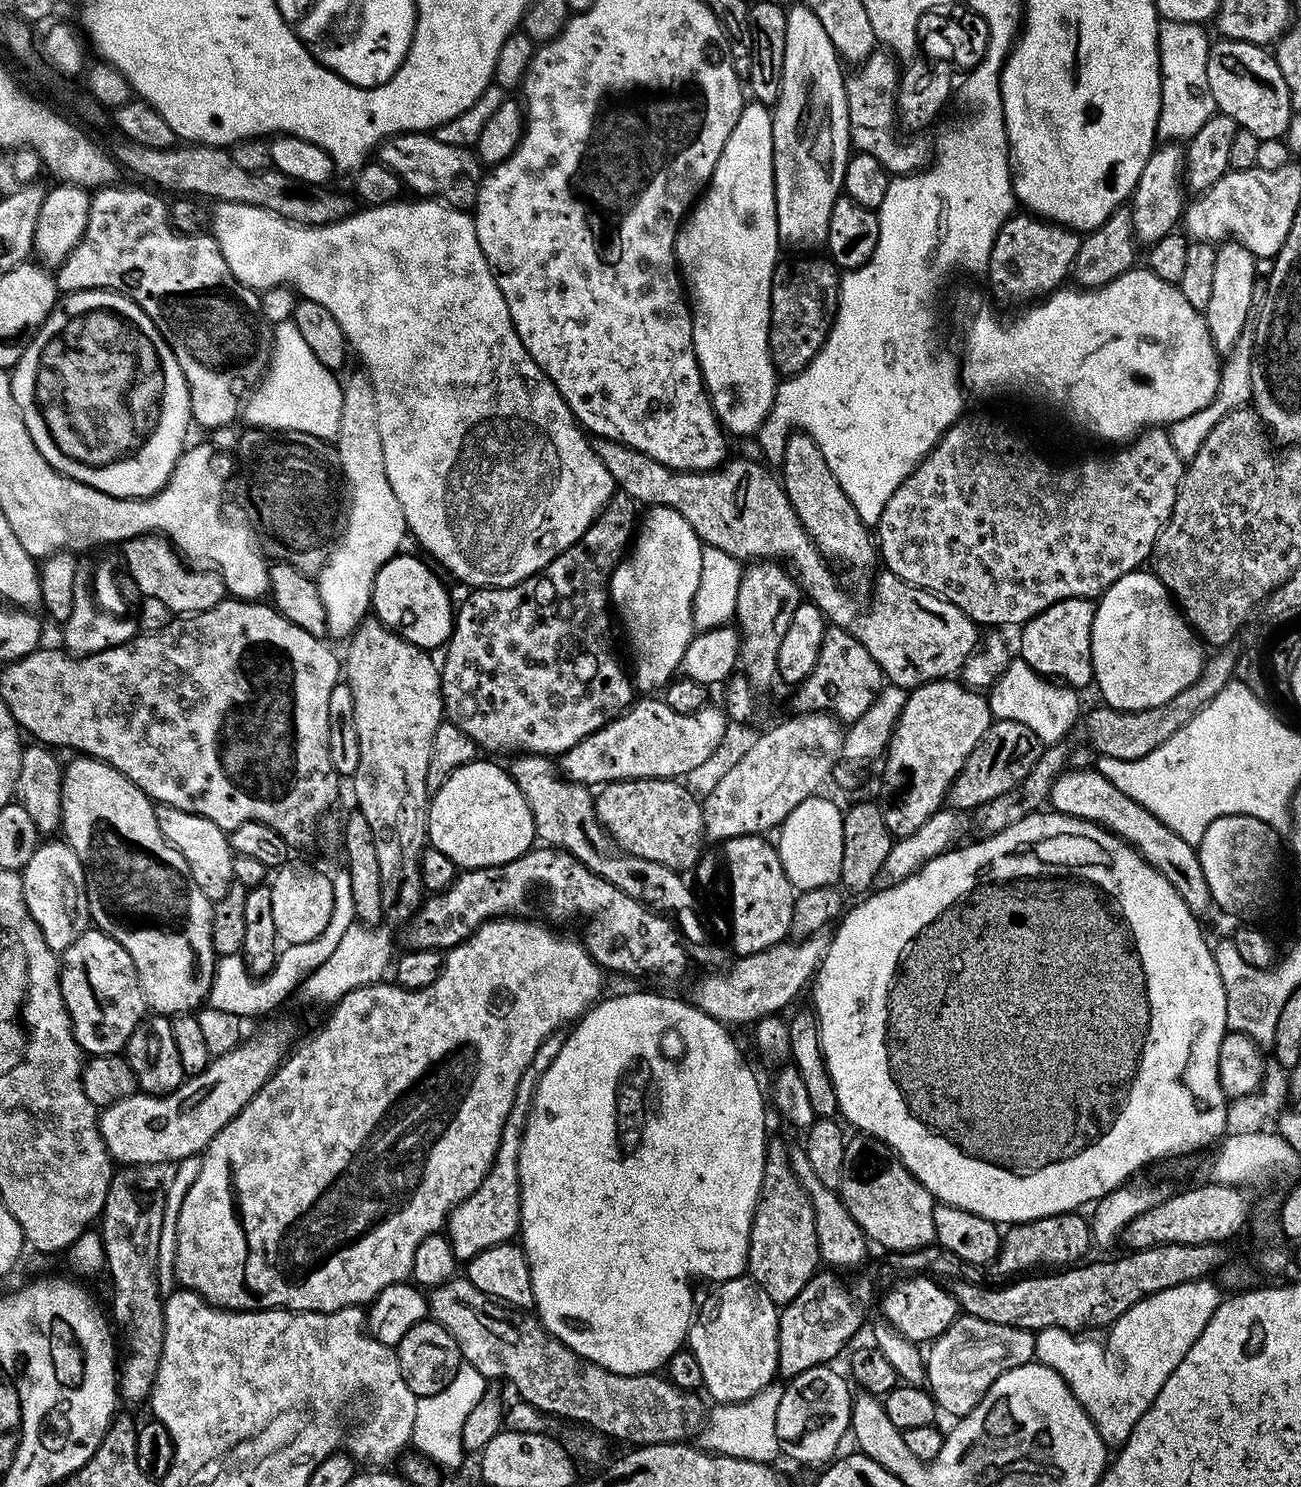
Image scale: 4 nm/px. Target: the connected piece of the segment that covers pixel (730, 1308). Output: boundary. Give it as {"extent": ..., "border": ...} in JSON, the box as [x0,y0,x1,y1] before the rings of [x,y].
{"extent":[686,1278,780,1404],"border":[[[737,1278],[734,1280],[725,1280],[717,1283],[716,1288],[704,1300],[704,1305],[695,1309],[692,1317],[692,1324],[688,1327],[688,1339],[686,1341],[687,1351],[694,1354],[694,1358],[698,1358],[698,1366],[702,1370],[702,1382],[704,1383],[703,1391],[709,1392],[713,1396],[713,1401],[716,1404],[737,1404],[746,1398],[754,1398],[754,1394],[758,1394],[768,1384],[773,1383],[777,1379],[778,1373],[776,1367],[778,1366],[778,1322],[780,1321],[780,1314],[778,1305],[766,1294],[766,1290],[762,1290],[750,1278]]]}

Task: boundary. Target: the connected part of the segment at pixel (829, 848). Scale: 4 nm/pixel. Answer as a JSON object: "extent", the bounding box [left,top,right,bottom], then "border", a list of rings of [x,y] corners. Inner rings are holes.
{"extent":[777,794,844,889],"border":[[[817,794],[804,799],[787,815],[778,829],[777,852],[793,889],[835,887],[842,872],[844,812],[832,800]]]}

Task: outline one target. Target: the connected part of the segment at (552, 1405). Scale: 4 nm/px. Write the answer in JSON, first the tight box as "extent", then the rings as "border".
{"extent":[427,1278,706,1446],"border":[[[467,1278],[447,1280],[431,1289],[427,1297],[431,1319],[450,1330],[450,1338],[458,1342],[467,1367],[469,1364],[488,1380],[505,1376],[516,1387],[520,1395],[517,1397],[523,1403],[534,1405],[549,1417],[581,1420],[601,1437],[613,1436],[616,1440],[625,1440],[628,1446],[688,1442],[704,1426],[706,1407],[696,1392],[676,1388],[660,1374],[614,1374],[609,1368],[582,1359],[543,1327],[523,1332],[499,1303],[489,1300]]]}

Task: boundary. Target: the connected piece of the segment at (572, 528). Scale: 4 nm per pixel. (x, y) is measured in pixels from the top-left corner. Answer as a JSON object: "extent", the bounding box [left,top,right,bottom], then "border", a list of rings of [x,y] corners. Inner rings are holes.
{"extent":[210,198,614,588],"border":[[[412,198],[412,201],[404,199],[397,199],[391,204],[364,206],[359,210],[353,211],[352,215],[347,216],[344,220],[339,220],[333,224],[323,224],[317,228],[312,228],[309,224],[295,224],[265,208],[235,204],[234,202],[222,200],[213,207],[216,209],[211,209],[210,235],[216,241],[218,250],[222,250],[222,258],[226,258],[226,266],[230,266],[230,274],[234,274],[234,278],[238,282],[245,284],[247,288],[263,290],[281,286],[294,286],[295,291],[303,299],[313,300],[322,306],[326,306],[326,310],[330,310],[330,314],[334,314],[334,318],[338,318],[338,326],[342,326],[342,334],[348,340],[349,349],[355,355],[356,352],[360,355],[361,362],[365,364],[361,365],[366,369],[370,382],[374,386],[374,398],[378,398],[378,430],[382,434],[382,458],[386,458],[386,478],[390,478],[390,486],[402,506],[402,514],[408,523],[411,539],[416,539],[446,571],[453,572],[458,579],[472,584],[468,586],[475,586],[476,588],[509,588],[526,578],[530,578],[536,572],[540,572],[558,554],[562,554],[567,548],[574,546],[574,542],[578,542],[578,538],[582,538],[582,534],[586,534],[586,530],[596,521],[596,517],[607,508],[608,502],[612,498],[614,485],[610,478],[610,470],[606,470],[606,466],[602,466],[593,441],[586,435],[585,429],[580,427],[576,417],[569,410],[568,404],[562,398],[562,394],[554,386],[552,379],[537,366],[534,358],[530,358],[526,346],[522,346],[522,338],[518,338],[518,330],[514,330],[514,322],[510,318],[510,310],[506,306],[506,298],[502,298],[502,290],[498,290],[498,282],[486,262],[486,254],[482,254],[482,246],[478,246],[475,219],[465,209],[453,208],[452,205],[445,204],[439,198]]]}

